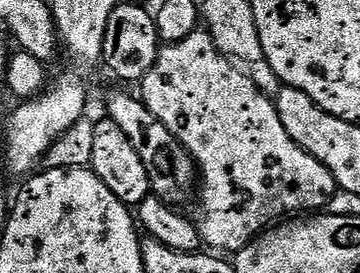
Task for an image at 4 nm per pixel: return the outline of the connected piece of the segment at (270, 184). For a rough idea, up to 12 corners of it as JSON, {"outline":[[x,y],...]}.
{"outline":[[209,31],[161,49],[146,109],[194,158],[202,239],[237,254],[334,175]]}

